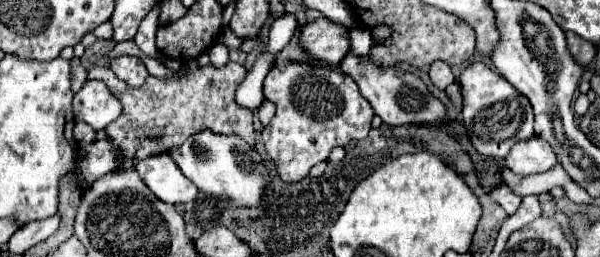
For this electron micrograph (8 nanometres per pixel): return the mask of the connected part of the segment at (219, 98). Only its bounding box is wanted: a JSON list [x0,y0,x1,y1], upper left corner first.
[88,60,256,172]

